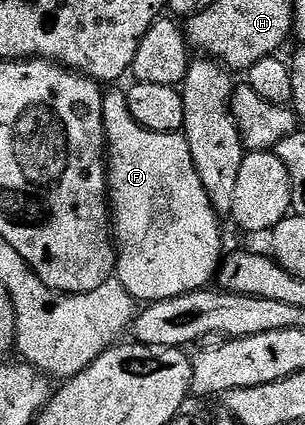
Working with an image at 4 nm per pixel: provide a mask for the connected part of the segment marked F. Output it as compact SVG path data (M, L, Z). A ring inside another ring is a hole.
M108 90L103 97L103 133L105 136L105 166L107 169L107 189L109 192L109 214L113 224L113 242L115 244L115 270L121 285L136 301L144 304L155 303L159 299L172 299L190 291L201 291L208 286L207 283L216 278L219 264L224 258L223 235L219 232L220 216L215 214L213 205L205 193L205 185L201 185L201 177L197 177L197 169L193 165L193 157L189 153L189 145L182 134L157 133L133 121L133 113L129 113L129 101L122 90Z

